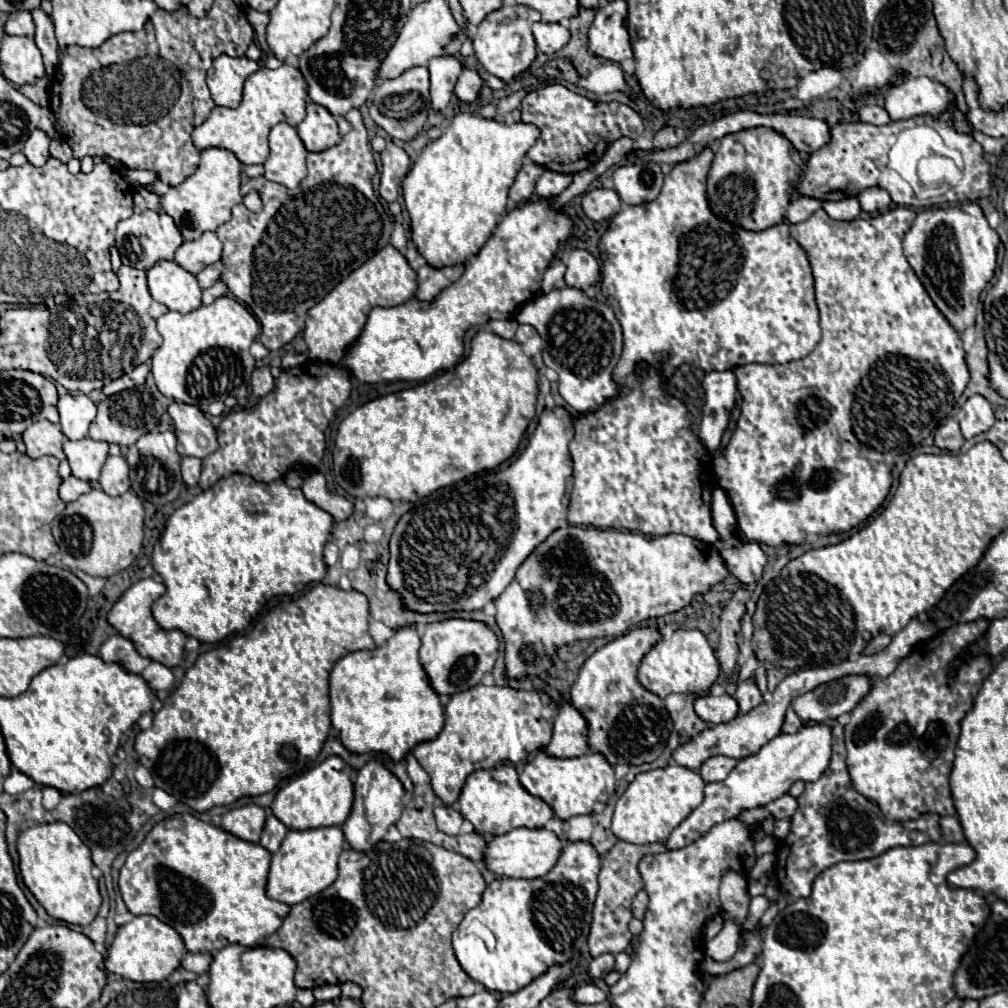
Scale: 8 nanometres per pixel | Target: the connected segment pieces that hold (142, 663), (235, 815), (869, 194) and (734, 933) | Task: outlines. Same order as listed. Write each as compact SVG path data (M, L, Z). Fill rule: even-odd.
M115 634L103 642L103 646L99 648L99 656L103 662L115 662L131 674L141 674L151 664L149 658L139 656L137 650L133 648L133 644L125 638L121 638L119 634Z
M247 804L247 806L225 812L221 818L221 828L241 840L257 842L257 838L261 836L261 830L263 830L261 818L265 824L265 810L261 806Z
M881 188L863 190L857 196L857 200L861 204L861 210L879 210L879 212L885 212L891 206L891 196L885 190L881 190Z
M727 920L723 930L717 934L717 938L706 942L705 953L717 962L727 962L735 956L739 940L741 940L741 934L739 934L737 926L733 924L733 920Z

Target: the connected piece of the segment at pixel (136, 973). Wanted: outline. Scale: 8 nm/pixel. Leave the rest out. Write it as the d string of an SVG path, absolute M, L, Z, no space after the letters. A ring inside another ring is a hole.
M135 916L129 924L117 930L115 940L105 956L105 968L107 972L119 974L133 982L161 982L179 968L183 954L185 944L169 924L161 922L155 916Z

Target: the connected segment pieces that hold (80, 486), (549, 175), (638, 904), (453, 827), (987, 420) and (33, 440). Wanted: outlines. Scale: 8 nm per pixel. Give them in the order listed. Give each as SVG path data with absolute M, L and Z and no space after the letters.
M69 476L67 480L61 482L61 486L59 486L59 496L61 496L63 502L75 502L81 494L87 494L89 490L91 490L89 482L83 482L83 480L79 480L79 478Z
M545 170L543 176L537 180L535 190L541 198L553 198L553 196L561 194L571 182L573 182L571 174L559 174L559 172Z
M641 890L635 898L633 898L633 916L635 918L643 918L645 912L647 912L647 906L649 906L649 896L645 890Z
M443 804L435 808L435 820L437 820L437 828L449 836L457 836L463 824L463 816L457 810Z
M971 396L963 404L963 408L959 410L957 420L959 420L959 426L961 426L963 438L969 440L969 438L989 430L995 422L995 416L993 416L991 404L983 396Z
M37 420L23 432L23 442L27 446L29 458L41 458L41 456L55 456L59 460L65 460L65 454L61 450L61 444L65 442L65 436L61 434L61 428L51 424L49 420Z

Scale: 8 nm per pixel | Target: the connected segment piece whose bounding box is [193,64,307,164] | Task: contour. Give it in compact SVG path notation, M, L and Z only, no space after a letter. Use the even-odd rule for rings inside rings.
M281 64L277 70L259 68L245 80L241 104L235 110L221 106L213 108L209 118L193 130L193 144L199 150L211 146L231 150L243 164L263 164L265 158L269 156L267 146L269 130L279 122L299 126L305 118L305 106L307 106L307 82L299 72L299 68L289 64Z

